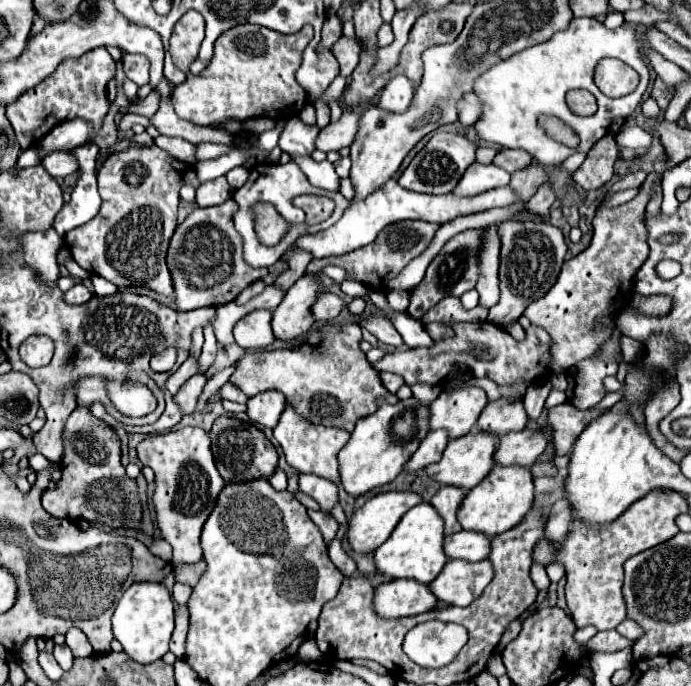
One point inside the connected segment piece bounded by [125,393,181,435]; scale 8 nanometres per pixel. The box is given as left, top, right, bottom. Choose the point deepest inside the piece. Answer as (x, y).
(171, 416)

